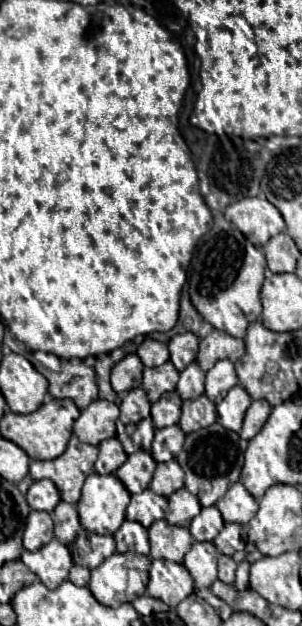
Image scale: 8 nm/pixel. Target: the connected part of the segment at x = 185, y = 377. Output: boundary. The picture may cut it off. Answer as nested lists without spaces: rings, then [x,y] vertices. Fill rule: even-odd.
[[[190,363],[180,373],[180,381],[178,381],[176,393],[182,399],[196,399],[196,397],[200,397],[204,393],[204,377],[206,377],[206,373],[196,363]]]

